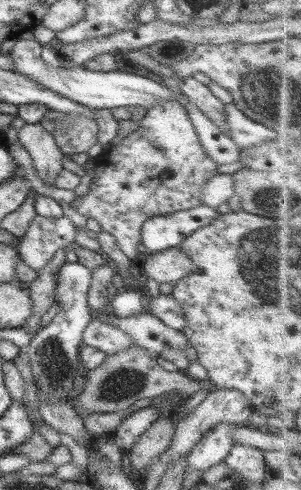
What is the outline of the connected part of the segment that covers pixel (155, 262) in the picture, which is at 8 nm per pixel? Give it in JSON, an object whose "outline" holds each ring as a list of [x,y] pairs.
{"outline":[[[179,247],[150,253],[143,264],[143,278],[152,278],[158,284],[174,282],[185,277],[194,268],[192,260]]]}

